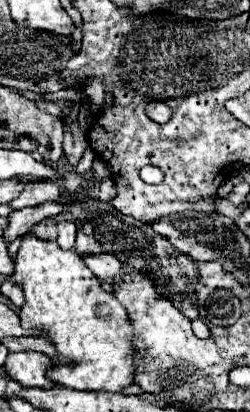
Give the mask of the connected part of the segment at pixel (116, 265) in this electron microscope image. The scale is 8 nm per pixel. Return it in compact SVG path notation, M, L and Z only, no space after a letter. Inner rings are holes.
M106 251L102 253L86 253L82 255L86 267L102 281L102 283L112 283L116 279L120 279L120 273L122 273L122 263L114 257L114 255L108 255Z

